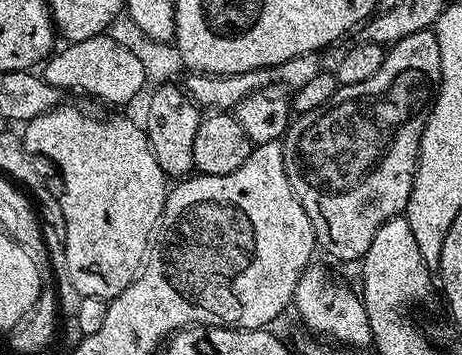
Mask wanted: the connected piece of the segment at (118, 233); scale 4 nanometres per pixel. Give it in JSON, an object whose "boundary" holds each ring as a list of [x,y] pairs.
{"boundary":[[[68,103],[59,104],[51,111],[31,118],[24,129],[26,151],[38,158],[50,157],[57,164],[61,181],[65,184],[65,194],[62,192],[59,200],[65,220],[65,269],[69,273],[68,280],[82,297],[117,297],[141,272],[161,213],[165,210],[167,174],[163,167],[159,167],[159,159],[155,159],[149,137],[138,122],[136,125],[125,117],[92,121],[85,117],[83,110]]]}

